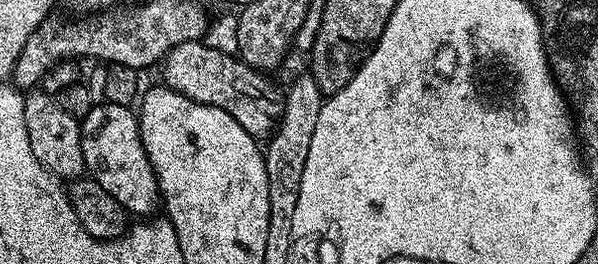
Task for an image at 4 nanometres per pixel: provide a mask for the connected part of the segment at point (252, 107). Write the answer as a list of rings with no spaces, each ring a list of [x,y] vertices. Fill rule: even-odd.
[[[203,39],[183,42],[169,50],[161,61],[162,84],[169,89],[178,89],[197,103],[229,111],[229,115],[233,115],[233,119],[237,119],[253,138],[263,139],[274,133],[283,116],[284,94],[281,89],[267,78],[270,76],[266,72],[249,67],[234,52],[226,53],[206,43]]]

